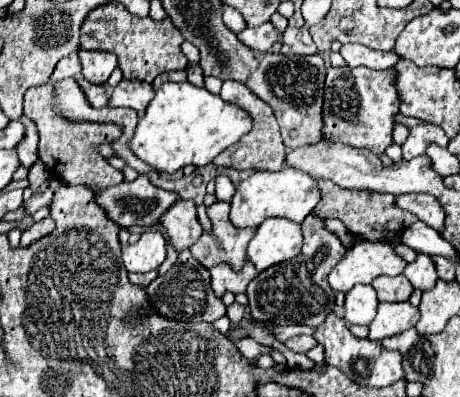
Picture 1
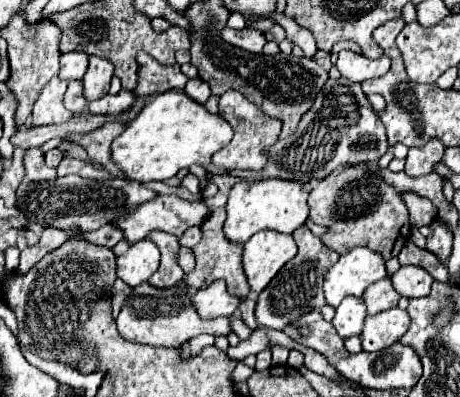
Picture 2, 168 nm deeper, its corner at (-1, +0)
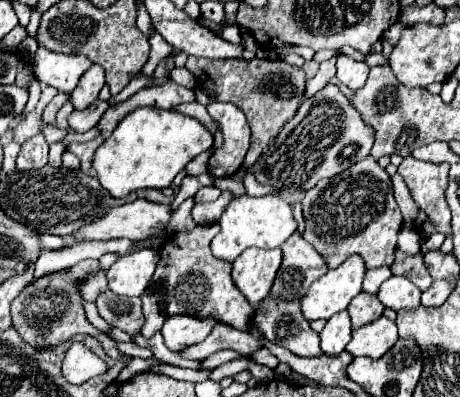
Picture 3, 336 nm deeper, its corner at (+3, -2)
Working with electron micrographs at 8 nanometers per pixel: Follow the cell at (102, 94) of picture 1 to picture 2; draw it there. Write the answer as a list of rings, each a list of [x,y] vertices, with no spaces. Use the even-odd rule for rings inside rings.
[[[80,80],[68,82],[68,90],[66,90],[66,96],[64,96],[64,106],[74,114],[88,112],[88,100],[84,98],[84,90],[82,90]]]

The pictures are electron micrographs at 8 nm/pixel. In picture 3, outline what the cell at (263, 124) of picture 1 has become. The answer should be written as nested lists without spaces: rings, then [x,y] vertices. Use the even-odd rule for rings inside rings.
[[[212,102],[206,106],[206,110],[212,120],[220,124],[224,138],[222,146],[208,160],[208,174],[212,178],[234,176],[240,170],[250,146],[250,128],[246,116],[234,104],[224,102]]]

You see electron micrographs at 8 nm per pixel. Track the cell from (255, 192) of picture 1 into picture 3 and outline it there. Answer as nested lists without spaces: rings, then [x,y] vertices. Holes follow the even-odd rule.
[[[274,194],[262,198],[252,198],[252,196],[234,198],[218,224],[220,224],[220,232],[212,240],[212,254],[226,262],[234,262],[246,248],[252,246],[266,250],[280,248],[296,232],[292,206],[282,196],[274,196]]]

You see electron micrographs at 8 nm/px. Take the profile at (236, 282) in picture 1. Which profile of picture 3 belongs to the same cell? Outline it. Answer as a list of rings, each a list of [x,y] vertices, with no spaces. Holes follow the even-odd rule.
[[[194,316],[166,318],[162,326],[164,344],[168,350],[180,352],[192,344],[200,344],[210,334],[214,324],[216,320],[196,320]]]

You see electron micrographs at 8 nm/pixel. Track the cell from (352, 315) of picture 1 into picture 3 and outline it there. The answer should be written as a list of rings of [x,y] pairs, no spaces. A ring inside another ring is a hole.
[[[338,312],[336,316],[332,316],[324,330],[320,332],[320,348],[324,352],[324,356],[336,356],[340,354],[346,344],[350,342],[350,332],[352,332],[352,324],[348,320],[348,312]]]

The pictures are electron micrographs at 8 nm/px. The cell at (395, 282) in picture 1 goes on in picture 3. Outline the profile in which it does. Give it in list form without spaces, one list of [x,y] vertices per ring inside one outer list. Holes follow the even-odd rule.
[[[360,292],[356,298],[352,298],[352,302],[348,304],[346,310],[350,314],[352,328],[360,328],[364,324],[370,324],[370,322],[378,320],[384,312],[384,306],[376,300],[374,294]]]

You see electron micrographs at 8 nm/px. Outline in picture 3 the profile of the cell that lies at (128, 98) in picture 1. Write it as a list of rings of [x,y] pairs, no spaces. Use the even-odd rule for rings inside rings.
[[[96,100],[94,104],[90,104],[84,110],[74,110],[68,116],[68,130],[76,132],[76,134],[88,132],[90,128],[94,128],[100,122],[100,118],[106,110],[108,110],[108,102],[102,102],[102,100]]]

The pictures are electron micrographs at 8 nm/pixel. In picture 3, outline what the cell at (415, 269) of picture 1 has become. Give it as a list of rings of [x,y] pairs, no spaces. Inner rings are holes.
[[[392,276],[388,278],[380,290],[376,292],[378,300],[392,310],[406,310],[406,308],[416,308],[420,306],[420,290],[410,282],[404,280],[402,276]]]

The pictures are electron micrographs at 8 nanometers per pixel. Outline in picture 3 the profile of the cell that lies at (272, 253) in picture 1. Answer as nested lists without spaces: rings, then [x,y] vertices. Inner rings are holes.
[[[250,248],[232,262],[232,282],[254,308],[268,296],[280,262],[280,248],[268,252],[262,248]]]

